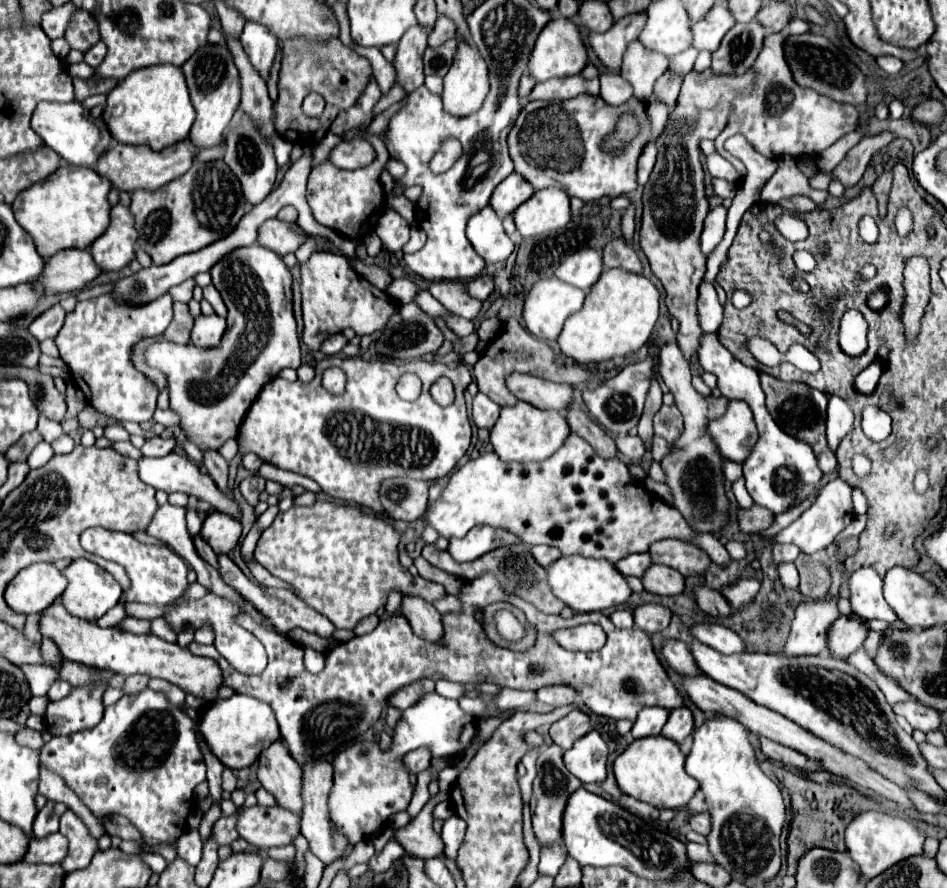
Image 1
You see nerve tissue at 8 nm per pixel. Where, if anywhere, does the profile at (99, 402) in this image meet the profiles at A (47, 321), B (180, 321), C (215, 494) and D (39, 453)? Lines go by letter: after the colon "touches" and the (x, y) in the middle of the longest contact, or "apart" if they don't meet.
A: touches (61, 326)
B: touches (170, 321)
C: apart
D: apart

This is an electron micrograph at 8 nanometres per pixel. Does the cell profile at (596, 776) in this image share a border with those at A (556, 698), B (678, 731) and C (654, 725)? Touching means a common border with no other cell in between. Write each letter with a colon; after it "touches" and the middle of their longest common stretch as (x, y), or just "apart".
A: apart
B: apart
C: apart

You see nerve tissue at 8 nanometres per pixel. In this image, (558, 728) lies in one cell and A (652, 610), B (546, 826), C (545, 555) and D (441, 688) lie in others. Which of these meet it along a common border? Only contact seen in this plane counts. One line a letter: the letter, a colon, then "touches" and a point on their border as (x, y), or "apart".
A: apart
B: touches (558, 746)
C: apart
D: apart

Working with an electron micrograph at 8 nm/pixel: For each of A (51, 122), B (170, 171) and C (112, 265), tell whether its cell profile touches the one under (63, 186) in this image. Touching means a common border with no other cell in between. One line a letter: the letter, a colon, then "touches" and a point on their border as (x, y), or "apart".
A: touches (79, 165)
B: touches (103, 177)
C: touches (105, 230)

